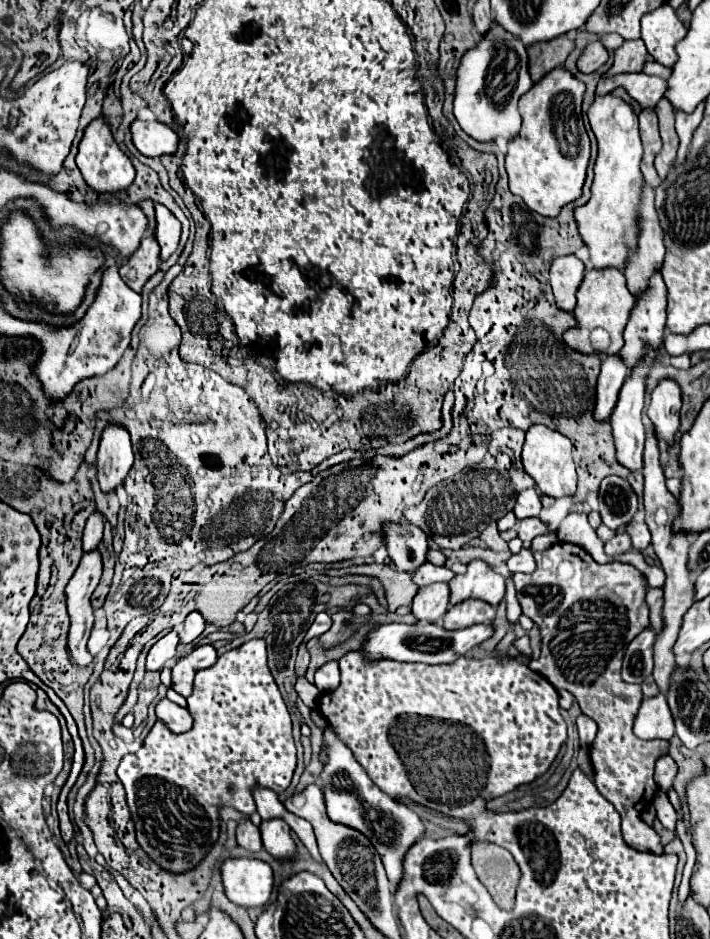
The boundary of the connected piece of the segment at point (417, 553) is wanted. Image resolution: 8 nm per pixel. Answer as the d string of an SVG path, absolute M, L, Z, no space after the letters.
M390 522L384 524L384 536L386 536L386 550L388 558L394 562L398 570L414 572L418 566L426 562L428 552L428 536L414 524L406 522Z

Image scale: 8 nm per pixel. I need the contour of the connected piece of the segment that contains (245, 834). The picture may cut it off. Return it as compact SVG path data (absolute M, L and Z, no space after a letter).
M250 820L240 822L236 828L236 842L238 846L250 850L250 852L258 852L262 850L262 838L260 838L260 830L256 824L252 824Z

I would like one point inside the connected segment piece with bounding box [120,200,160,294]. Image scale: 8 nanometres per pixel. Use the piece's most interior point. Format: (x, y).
(143, 264)

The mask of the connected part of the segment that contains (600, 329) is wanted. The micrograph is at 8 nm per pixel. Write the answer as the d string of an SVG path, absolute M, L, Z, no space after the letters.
M588 268L584 274L584 280L576 292L576 308L574 318L578 320L578 326L572 330L566 330L564 340L570 348L584 352L584 354L604 353L614 356L620 352L624 340L622 332L626 326L626 320L632 310L632 296L626 286L626 278L620 268Z

